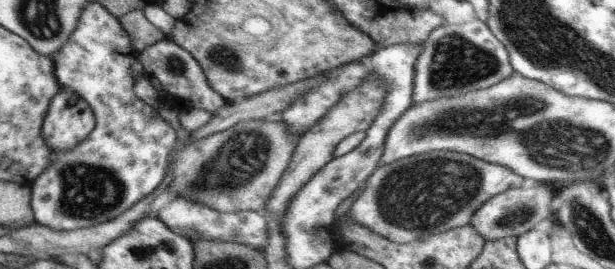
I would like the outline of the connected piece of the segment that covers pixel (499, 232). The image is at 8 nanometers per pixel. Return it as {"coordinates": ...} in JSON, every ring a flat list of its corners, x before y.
{"coordinates":[[528,183,518,189,511,189,495,195,493,199,483,203,470,220,485,240,521,236,524,232,535,228,541,220,552,218,555,214,557,200,546,183]]}

